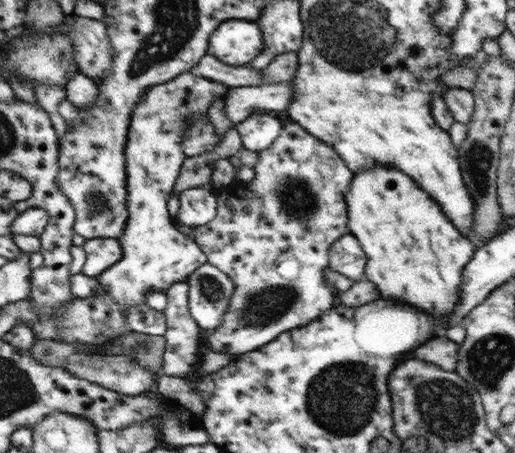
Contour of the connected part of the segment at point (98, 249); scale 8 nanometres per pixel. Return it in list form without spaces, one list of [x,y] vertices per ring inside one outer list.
[[[117,238],[88,239],[83,246],[87,252],[83,272],[87,276],[98,277],[125,256],[122,241]]]

